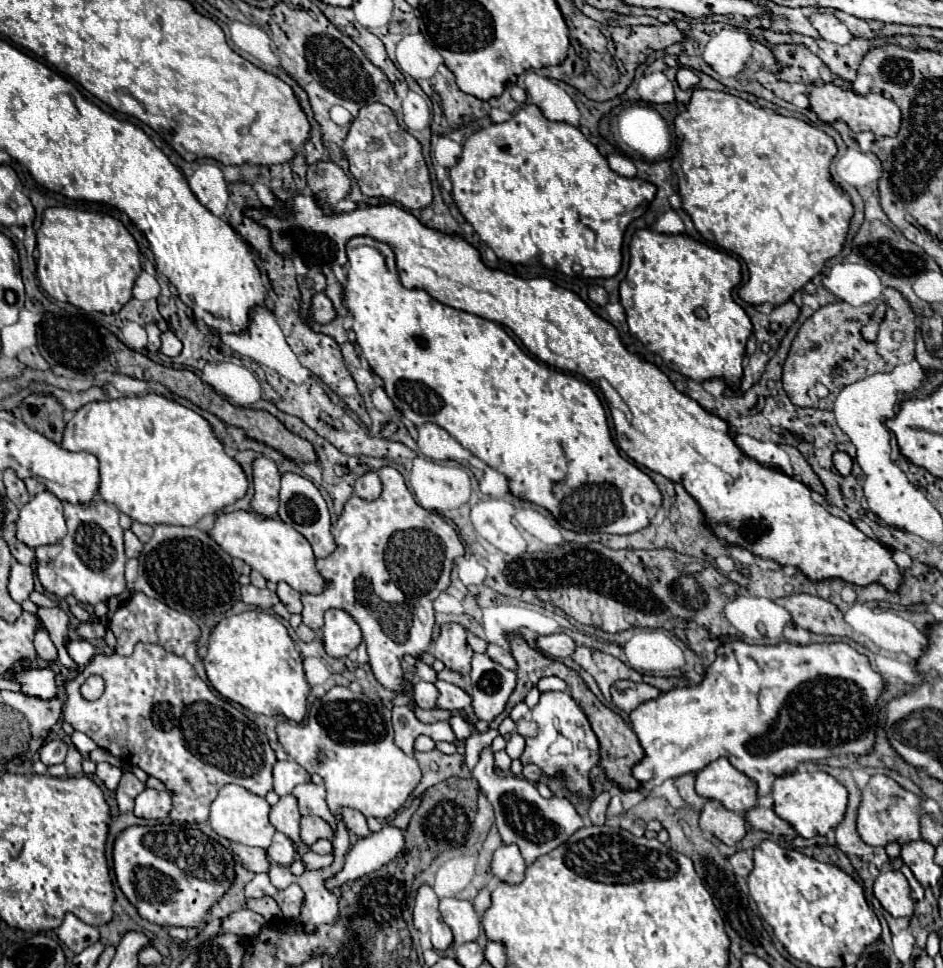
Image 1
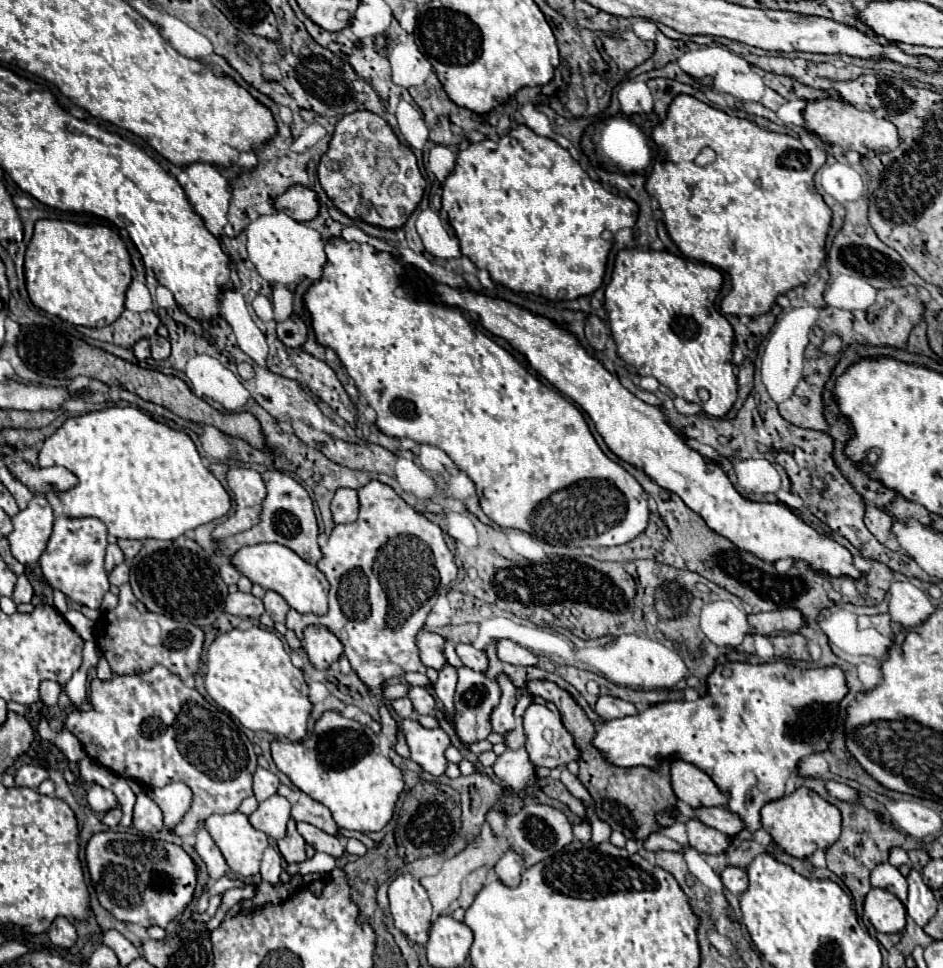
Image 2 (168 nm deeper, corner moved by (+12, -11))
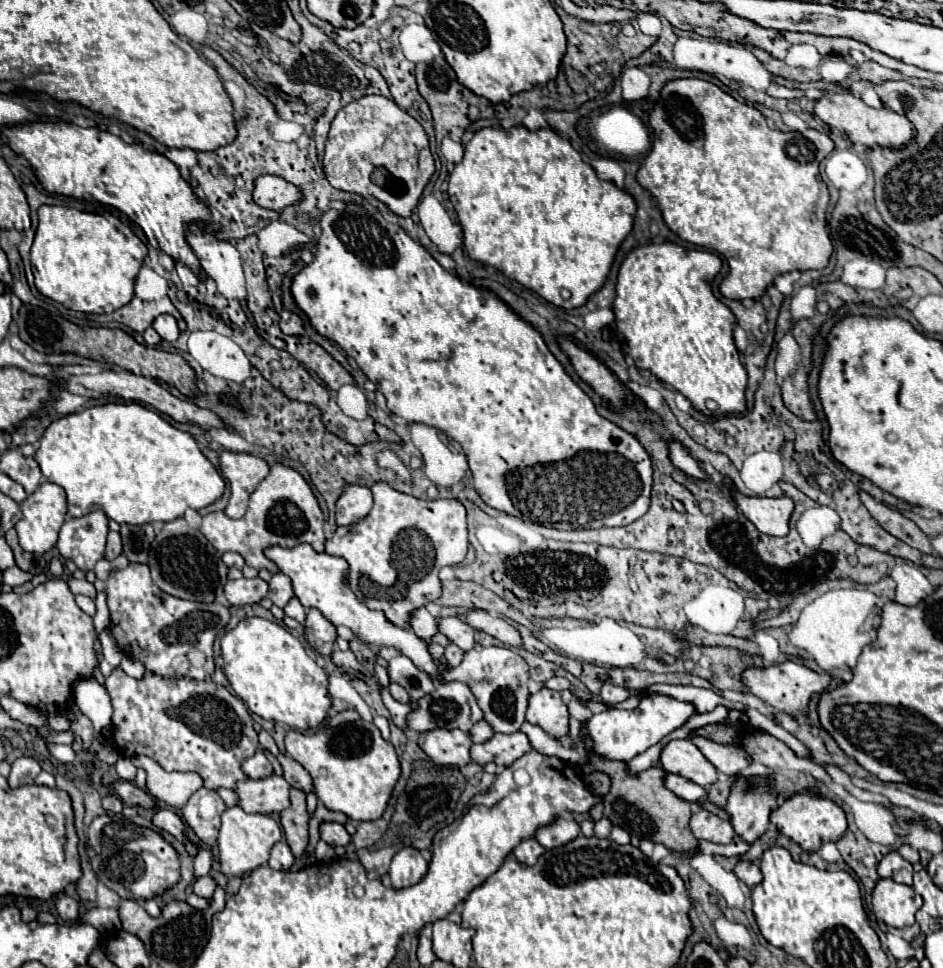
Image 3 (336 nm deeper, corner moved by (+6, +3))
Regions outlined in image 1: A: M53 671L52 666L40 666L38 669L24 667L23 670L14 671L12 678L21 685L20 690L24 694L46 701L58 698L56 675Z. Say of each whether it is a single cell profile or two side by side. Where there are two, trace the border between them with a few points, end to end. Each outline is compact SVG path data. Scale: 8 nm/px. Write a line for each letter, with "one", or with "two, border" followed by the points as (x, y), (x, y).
A: one

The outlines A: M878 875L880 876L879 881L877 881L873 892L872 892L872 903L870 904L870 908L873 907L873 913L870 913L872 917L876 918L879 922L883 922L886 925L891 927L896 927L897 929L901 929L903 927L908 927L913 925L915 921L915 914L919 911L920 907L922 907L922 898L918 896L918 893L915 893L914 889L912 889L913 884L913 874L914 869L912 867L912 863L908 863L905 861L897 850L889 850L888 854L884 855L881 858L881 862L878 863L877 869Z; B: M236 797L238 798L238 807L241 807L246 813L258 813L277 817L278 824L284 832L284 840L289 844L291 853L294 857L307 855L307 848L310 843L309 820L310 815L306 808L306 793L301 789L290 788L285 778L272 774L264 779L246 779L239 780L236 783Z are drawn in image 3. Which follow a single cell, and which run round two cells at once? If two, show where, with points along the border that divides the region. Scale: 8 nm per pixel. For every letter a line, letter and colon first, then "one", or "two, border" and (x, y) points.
A: two, border (880, 878), (892, 878), (896, 882), (911, 886)
B: two, border (290, 788), (289, 804), (277, 816)

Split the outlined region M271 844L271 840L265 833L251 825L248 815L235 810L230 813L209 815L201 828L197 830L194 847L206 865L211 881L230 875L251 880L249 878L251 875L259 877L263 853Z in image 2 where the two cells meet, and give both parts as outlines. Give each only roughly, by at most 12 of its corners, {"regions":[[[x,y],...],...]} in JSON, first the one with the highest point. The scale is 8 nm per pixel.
{"regions":[[[239,810],[215,813],[203,826],[231,875],[259,877],[272,843]],[[205,830],[194,845],[211,881],[231,875],[229,864]]]}

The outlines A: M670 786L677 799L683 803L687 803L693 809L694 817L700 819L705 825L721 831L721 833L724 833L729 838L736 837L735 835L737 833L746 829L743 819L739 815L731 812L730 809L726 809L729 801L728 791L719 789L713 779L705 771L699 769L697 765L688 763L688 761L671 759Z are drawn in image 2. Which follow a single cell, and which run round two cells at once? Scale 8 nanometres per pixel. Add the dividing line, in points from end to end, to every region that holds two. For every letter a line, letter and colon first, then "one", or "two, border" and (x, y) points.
A: two, border (725, 806), (700, 806), (693, 809)

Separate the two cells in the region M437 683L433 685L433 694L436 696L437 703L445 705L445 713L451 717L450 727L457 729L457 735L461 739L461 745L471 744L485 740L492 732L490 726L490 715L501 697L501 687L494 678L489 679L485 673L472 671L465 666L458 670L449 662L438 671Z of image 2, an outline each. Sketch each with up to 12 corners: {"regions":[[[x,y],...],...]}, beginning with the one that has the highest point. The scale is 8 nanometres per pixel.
{"regions":[[[449,662],[438,671],[433,694],[455,725],[457,668]],[[461,666],[454,696],[461,745],[485,740],[502,691]]]}

